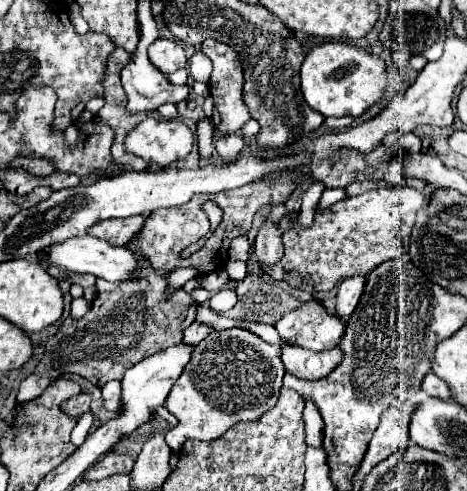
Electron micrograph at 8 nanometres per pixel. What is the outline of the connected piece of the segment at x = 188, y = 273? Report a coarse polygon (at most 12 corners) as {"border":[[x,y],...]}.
{"border":[[180,267],[168,276],[168,293],[188,281],[202,281],[204,273]]}

